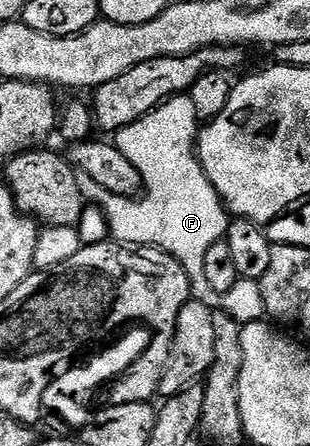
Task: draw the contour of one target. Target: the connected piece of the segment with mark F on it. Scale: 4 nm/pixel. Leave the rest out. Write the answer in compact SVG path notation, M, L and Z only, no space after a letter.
M189 94L185 95L173 95L171 99L167 99L166 102L161 103L156 109L152 109L144 117L140 117L140 121L136 121L132 125L128 125L124 129L120 129L116 132L116 145L120 149L120 153L124 153L124 157L128 157L128 161L132 161L132 165L136 165L136 169L140 173L142 178L142 186L144 193L139 194L137 197L127 197L124 195L113 195L108 193L104 189L95 187L93 185L86 185L82 188L83 200L89 201L91 204L97 205L102 208L104 214L106 214L106 220L110 226L109 238L117 241L123 245L133 245L135 247L152 247L157 249L163 255L171 255L176 261L180 261L180 265L188 273L191 284L196 285L193 288L193 298L200 300L204 305L208 305L211 309L218 309L223 306L224 297L220 293L216 293L212 289L212 285L208 285L208 277L204 277L204 257L208 253L208 249L212 249L212 245L223 242L226 237L226 231L231 225L232 216L226 209L226 204L223 203L221 197L216 193L216 189L208 181L208 177L204 173L202 164L198 162L198 153L196 150L196 144L198 142L198 133L200 130L200 120L196 113L196 105L192 105Z

